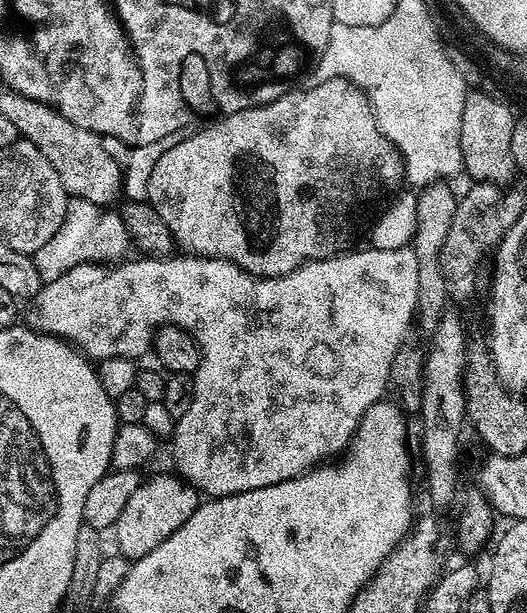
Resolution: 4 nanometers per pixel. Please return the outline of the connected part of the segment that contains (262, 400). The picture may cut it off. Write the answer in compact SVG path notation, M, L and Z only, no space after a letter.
M367 247L357 250L356 253L351 252L344 251L336 257L326 257L320 261L306 261L292 273L280 277L255 277L225 259L190 255L172 255L167 258L140 256L139 261L127 259L122 263L79 265L40 286L38 295L28 304L30 307L28 313L26 310L25 321L30 328L39 333L62 337L87 358L99 363L114 357L128 356L127 333L151 335L162 325L175 325L193 335L199 348L199 366L193 375L193 407L189 407L189 411L185 411L185 415L176 420L175 430L169 438L171 449L175 452L174 472L207 499L257 491L261 487L273 487L273 483L285 483L289 479L299 477L331 459L334 453L342 454L357 431L365 411L369 411L373 403L384 400L388 392L389 367L393 363L393 355L397 355L397 347L401 347L408 340L407 328L411 323L413 325L413 318L416 316L417 255L411 247L401 250Z

